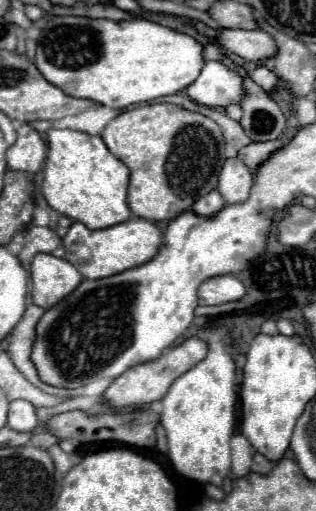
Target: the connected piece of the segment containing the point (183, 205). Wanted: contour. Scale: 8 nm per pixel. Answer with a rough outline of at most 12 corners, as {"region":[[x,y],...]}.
{"region":[[170,103],[112,119],[128,207],[168,221],[218,185],[220,127]]}

